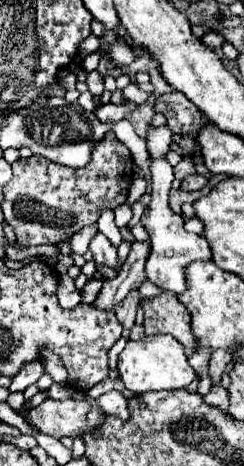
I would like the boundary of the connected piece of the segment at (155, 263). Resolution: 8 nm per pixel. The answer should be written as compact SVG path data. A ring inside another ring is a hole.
M148 125L148 133L146 133L146 145L148 145L148 153L150 153L150 175L152 175L152 201L146 207L144 215L142 215L142 225L146 227L148 235L150 235L150 257L146 261L146 277L158 285L164 291L170 291L174 295L182 293L186 289L186 279L184 279L184 267L190 261L198 261L198 259L210 259L210 247L208 241L200 235L188 233L184 229L184 219L176 213L172 213L172 209L168 207L168 191L170 185L174 181L172 175L172 165L166 161L166 153L170 151L170 143L172 143L172 131L168 125L162 127L152 127Z

